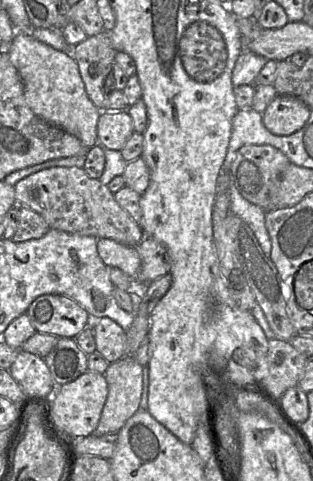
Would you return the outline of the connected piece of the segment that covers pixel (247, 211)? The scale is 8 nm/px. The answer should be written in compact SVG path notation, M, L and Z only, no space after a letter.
M231 176L228 193L230 199L230 211L249 225L262 250L268 257L270 257L272 245L265 225L266 211L243 198L233 184Z

